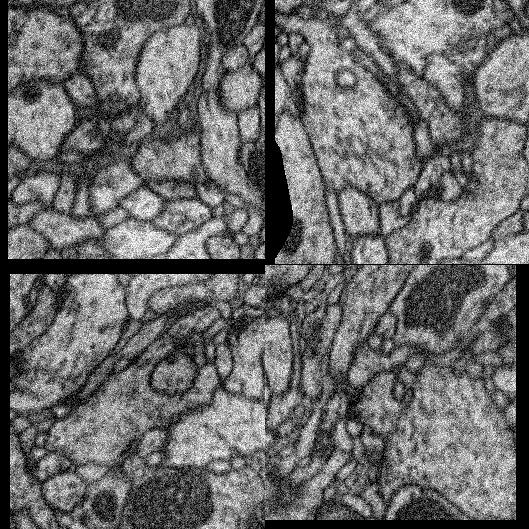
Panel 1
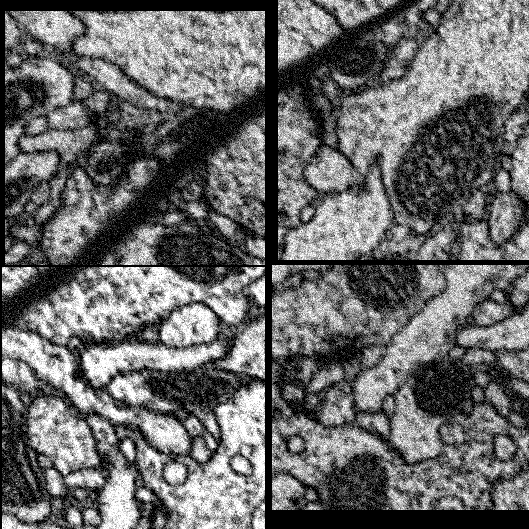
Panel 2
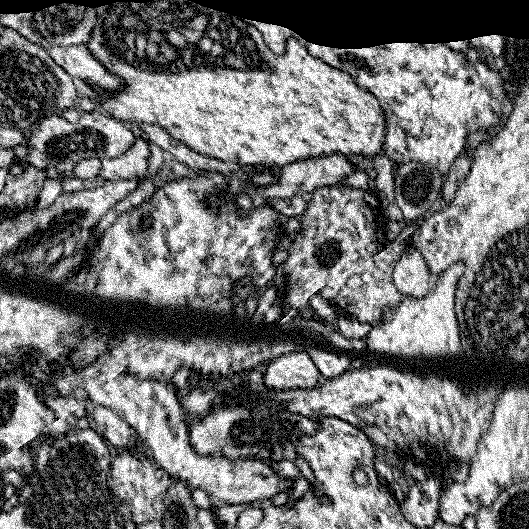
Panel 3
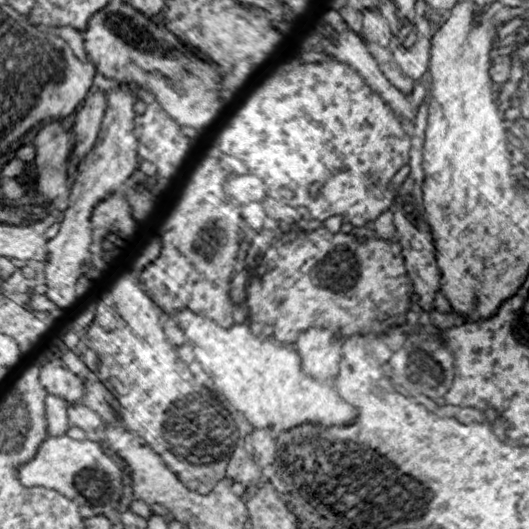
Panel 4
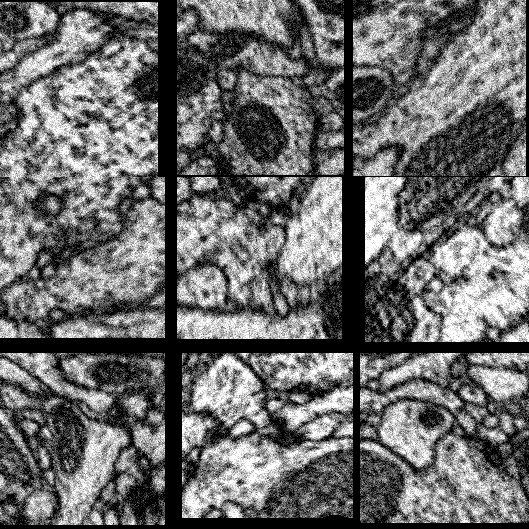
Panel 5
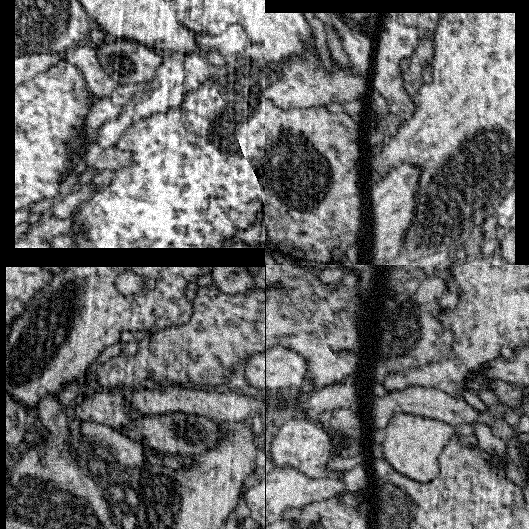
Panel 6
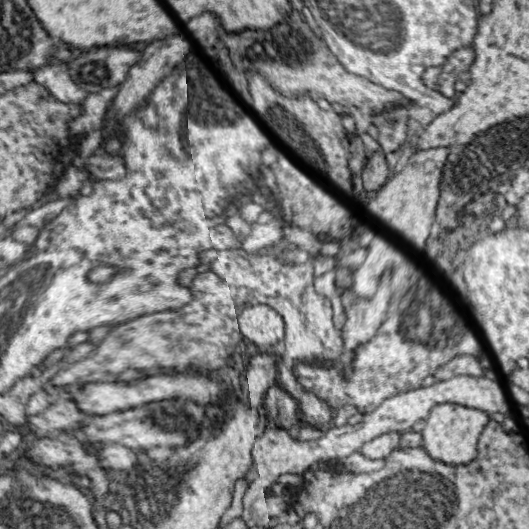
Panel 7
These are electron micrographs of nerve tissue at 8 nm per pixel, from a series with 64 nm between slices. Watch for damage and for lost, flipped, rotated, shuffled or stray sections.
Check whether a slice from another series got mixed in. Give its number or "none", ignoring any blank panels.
1

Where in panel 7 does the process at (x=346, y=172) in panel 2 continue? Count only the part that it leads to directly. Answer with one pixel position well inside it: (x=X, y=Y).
(x=375, y=176)

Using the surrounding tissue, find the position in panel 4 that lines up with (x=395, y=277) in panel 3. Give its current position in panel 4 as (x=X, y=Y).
(x=302, y=330)

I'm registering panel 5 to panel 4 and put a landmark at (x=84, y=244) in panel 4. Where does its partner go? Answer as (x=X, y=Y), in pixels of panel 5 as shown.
(x=112, y=398)

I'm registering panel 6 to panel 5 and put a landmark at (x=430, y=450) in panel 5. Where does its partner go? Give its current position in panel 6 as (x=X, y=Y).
(x=434, y=467)

